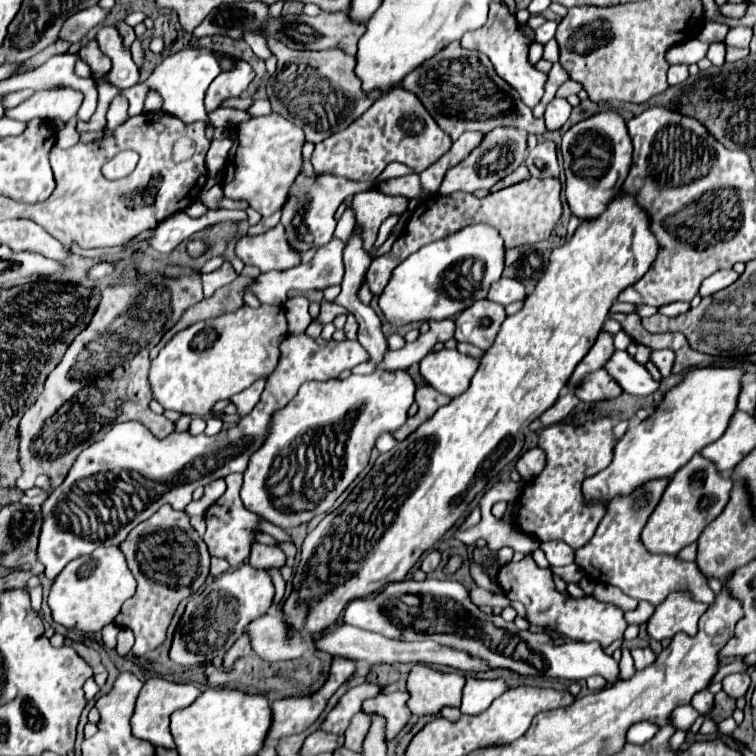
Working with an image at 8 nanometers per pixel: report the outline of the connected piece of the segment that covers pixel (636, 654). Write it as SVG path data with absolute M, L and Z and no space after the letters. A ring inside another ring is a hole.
M632 648L630 652L632 652L632 658L634 658L634 668L636 670L642 670L656 660L656 654L650 648Z

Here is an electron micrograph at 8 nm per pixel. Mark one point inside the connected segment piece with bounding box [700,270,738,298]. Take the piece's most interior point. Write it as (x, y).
(723, 279)

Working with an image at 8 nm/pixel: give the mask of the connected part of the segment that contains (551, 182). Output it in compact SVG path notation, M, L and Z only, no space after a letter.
M530 178L528 182L504 188L500 192L492 192L484 198L476 198L474 194L468 194L468 192L456 192L456 194L448 194L448 196L442 196L442 194L430 196L414 210L414 214L410 216L410 220L404 226L402 236L396 238L392 250L388 254L372 260L372 266L366 274L370 292L374 296L380 296L392 276L392 270L402 260L406 260L412 252L420 250L422 246L436 242L440 238L446 238L448 234L452 234L468 224L484 222L484 224L494 226L500 232L500 236L504 238L506 248L514 248L514 246L532 244L532 242L540 242L540 240L548 238L554 224L560 220L560 216L562 216L562 202L560 202L558 178L546 178L546 180Z

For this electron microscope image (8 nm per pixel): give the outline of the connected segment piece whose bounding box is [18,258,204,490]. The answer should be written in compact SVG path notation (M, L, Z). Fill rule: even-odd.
M136 258L128 262L128 266L118 274L118 280L104 288L100 306L96 314L92 316L92 322L82 330L74 342L68 346L64 358L60 364L52 370L52 374L46 380L44 392L40 398L30 406L30 410L22 416L20 422L20 464L24 468L24 476L18 480L20 490L28 490L34 486L34 480L40 474L46 474L50 478L52 490L58 488L70 466L74 464L76 456L88 448L94 440L102 438L106 430L112 428L112 422L126 422L126 420L138 420L142 422L154 436L166 438L174 432L174 422L166 420L164 416L154 414L148 404L152 400L152 392L148 386L148 368L150 358L148 352L154 348L160 338L170 330L178 318L184 314L186 308L200 302L202 296L202 280L200 274L194 272L192 276L180 276L180 278L166 278L162 274L140 274L136 270Z

